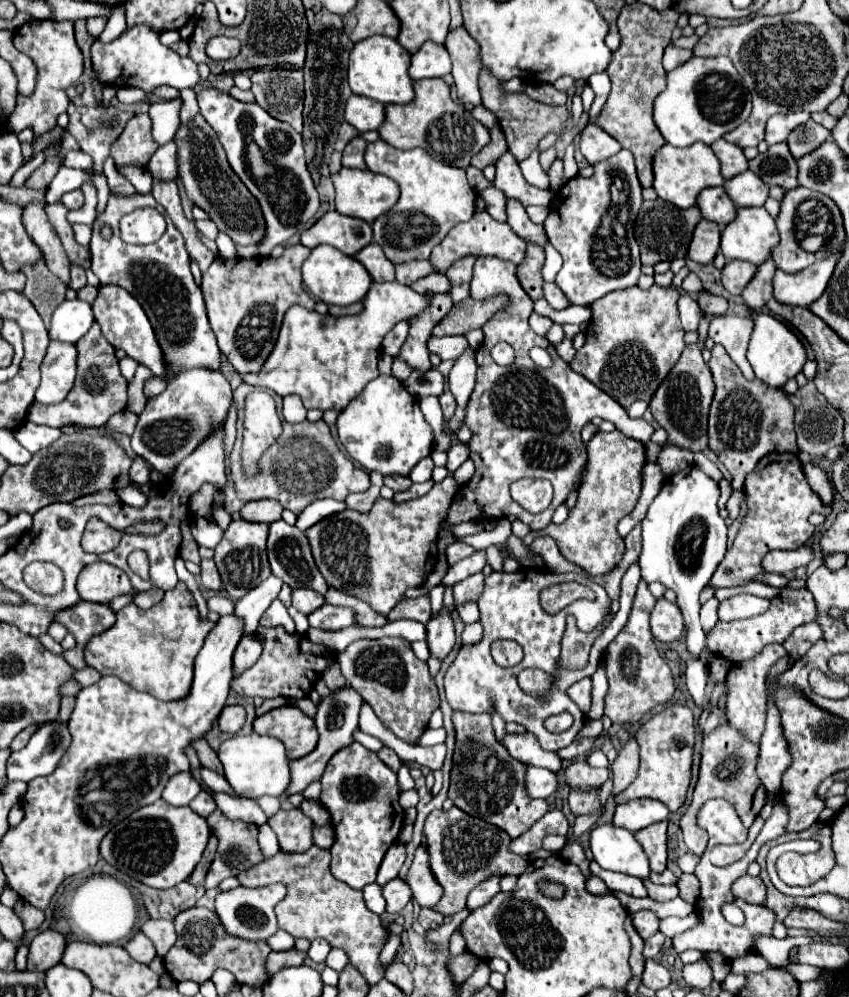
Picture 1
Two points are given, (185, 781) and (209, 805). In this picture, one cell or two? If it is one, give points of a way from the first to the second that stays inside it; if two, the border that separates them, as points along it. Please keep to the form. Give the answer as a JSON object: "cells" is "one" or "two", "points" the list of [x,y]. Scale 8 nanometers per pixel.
{"cells":"two","points":[[189,807],[189,804],[195,799],[195,796],[197,796],[197,794],[199,794],[199,792],[201,792],[203,788]]}

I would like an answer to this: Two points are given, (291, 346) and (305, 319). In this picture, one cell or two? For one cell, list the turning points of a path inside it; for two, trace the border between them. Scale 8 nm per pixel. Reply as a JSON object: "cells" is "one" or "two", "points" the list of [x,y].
{"cells":"one","points":[[296,326]]}

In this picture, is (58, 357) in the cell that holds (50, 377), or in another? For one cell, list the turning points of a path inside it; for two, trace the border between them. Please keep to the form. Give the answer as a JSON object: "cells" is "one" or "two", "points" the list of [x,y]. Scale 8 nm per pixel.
{"cells":"one","points":[[59,367]]}

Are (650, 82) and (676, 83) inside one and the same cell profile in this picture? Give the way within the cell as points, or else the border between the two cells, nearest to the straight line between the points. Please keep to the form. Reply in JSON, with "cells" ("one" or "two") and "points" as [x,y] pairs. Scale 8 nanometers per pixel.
{"cells":"two","points":[[666,143],[665,138],[663,138],[655,124],[653,108],[655,98],[667,87],[668,73]]}

